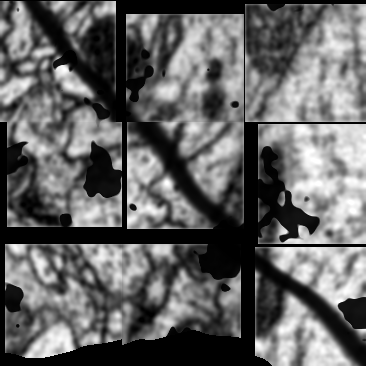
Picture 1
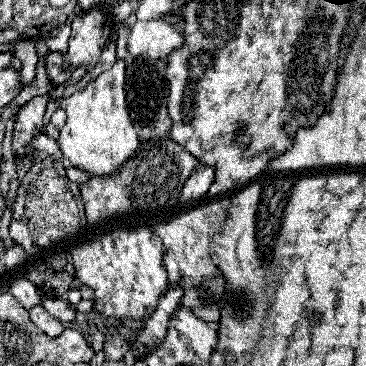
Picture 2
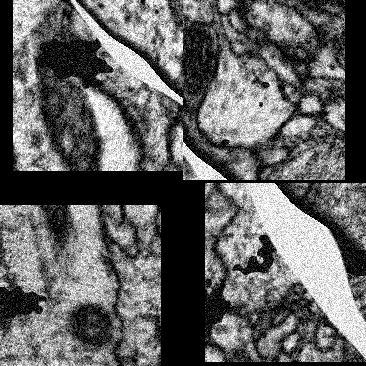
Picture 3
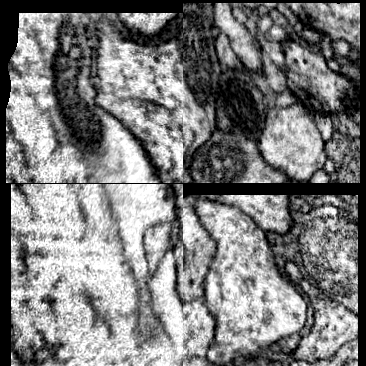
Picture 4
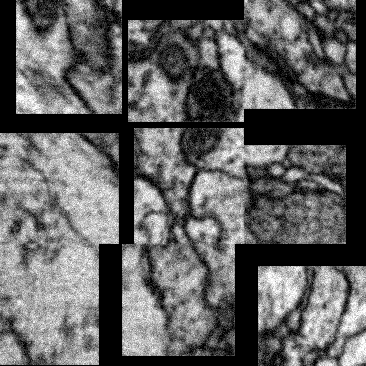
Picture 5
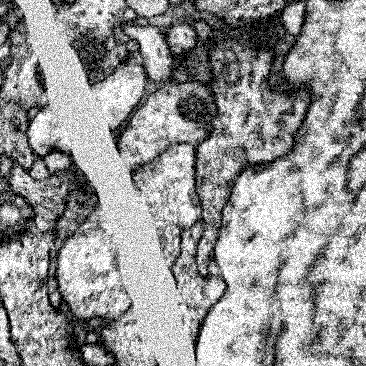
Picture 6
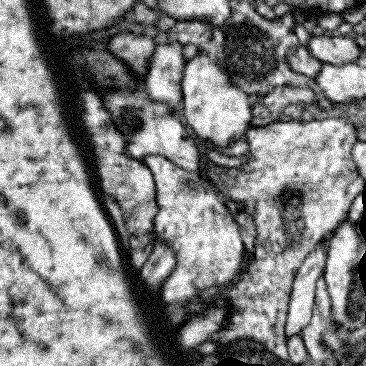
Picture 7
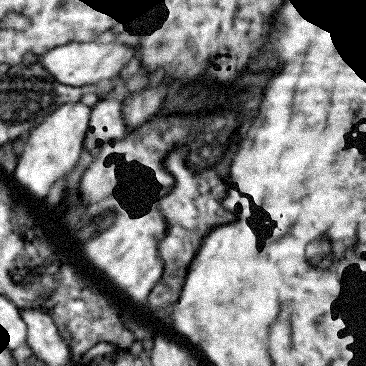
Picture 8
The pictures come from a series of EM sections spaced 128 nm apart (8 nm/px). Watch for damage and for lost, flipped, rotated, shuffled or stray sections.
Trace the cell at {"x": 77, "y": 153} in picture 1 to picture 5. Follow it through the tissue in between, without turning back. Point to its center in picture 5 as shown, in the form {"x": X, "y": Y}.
{"x": 218, "y": 138}

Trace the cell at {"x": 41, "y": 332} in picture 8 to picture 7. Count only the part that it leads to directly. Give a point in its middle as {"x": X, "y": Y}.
{"x": 301, "y": 302}

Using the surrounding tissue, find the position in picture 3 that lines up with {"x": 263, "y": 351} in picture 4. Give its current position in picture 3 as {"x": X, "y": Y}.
{"x": 278, "y": 296}

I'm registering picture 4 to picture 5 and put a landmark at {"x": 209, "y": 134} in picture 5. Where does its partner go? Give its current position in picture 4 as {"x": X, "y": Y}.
{"x": 223, "y": 156}

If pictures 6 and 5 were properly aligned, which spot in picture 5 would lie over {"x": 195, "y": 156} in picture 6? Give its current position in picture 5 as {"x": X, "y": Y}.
{"x": 198, "y": 177}

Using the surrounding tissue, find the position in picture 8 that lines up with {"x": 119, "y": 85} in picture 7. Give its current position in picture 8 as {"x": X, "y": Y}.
{"x": 152, "y": 120}

